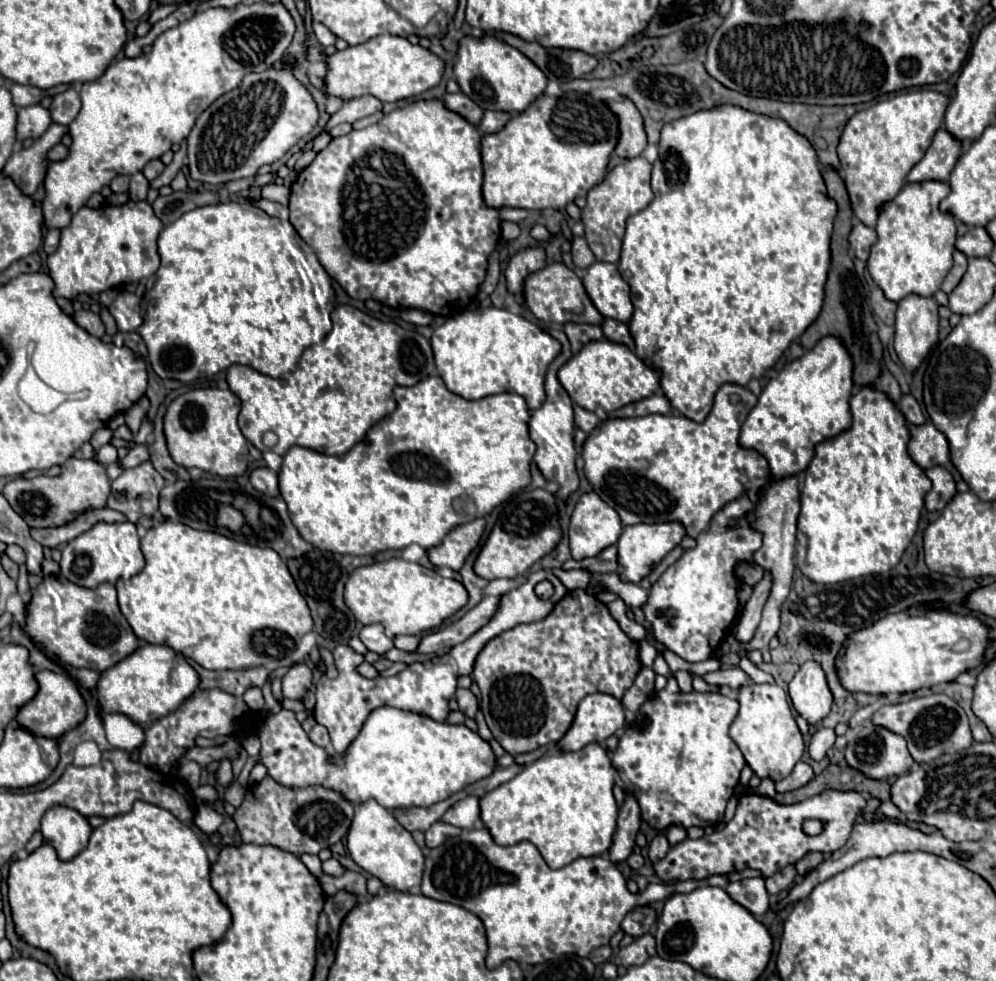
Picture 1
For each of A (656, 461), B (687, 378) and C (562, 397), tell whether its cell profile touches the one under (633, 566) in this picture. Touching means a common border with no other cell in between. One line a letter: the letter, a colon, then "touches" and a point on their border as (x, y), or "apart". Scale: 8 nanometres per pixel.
A: touches (660, 522)
B: apart
C: apart

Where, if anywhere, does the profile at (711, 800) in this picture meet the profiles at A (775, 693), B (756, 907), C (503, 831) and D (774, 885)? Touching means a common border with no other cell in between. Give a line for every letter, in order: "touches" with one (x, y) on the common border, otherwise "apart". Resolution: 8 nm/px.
A: touches (731, 737)
B: apart
C: touches (614, 767)
D: apart

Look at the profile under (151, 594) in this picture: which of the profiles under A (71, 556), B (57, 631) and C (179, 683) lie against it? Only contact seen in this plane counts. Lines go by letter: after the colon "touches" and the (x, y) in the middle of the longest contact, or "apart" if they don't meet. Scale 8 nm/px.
A: touches (140, 570)
B: touches (124, 616)
C: touches (165, 646)

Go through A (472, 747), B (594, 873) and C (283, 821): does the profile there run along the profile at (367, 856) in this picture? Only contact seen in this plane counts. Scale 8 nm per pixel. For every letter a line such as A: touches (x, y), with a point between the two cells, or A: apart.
A: touches (377, 802)
B: touches (423, 869)
C: touches (351, 823)

